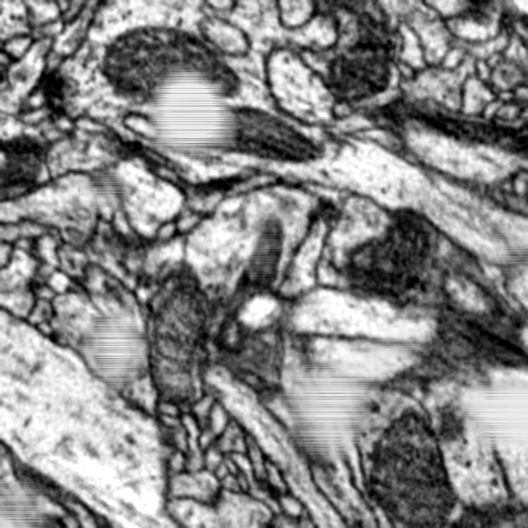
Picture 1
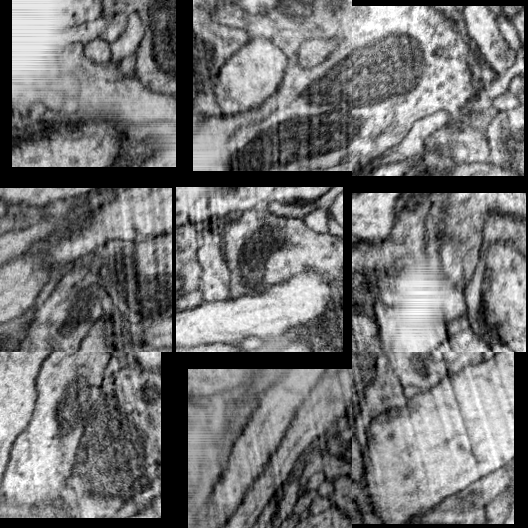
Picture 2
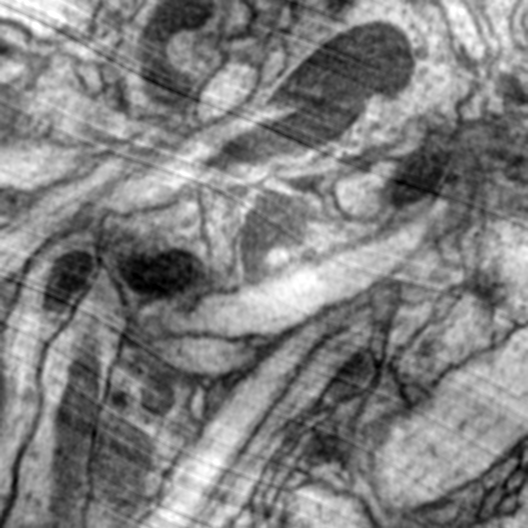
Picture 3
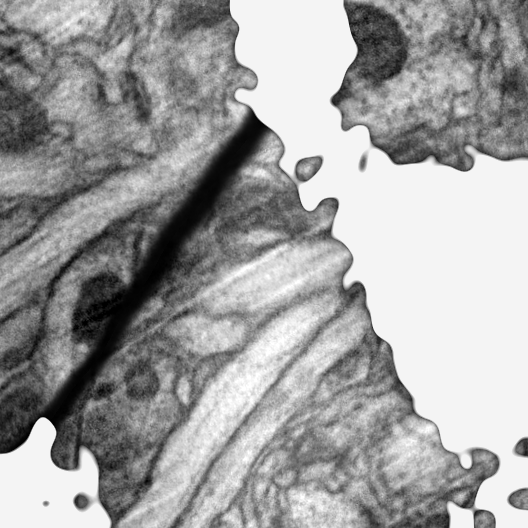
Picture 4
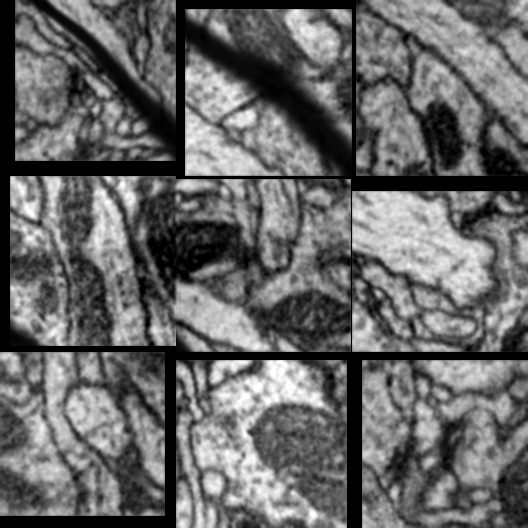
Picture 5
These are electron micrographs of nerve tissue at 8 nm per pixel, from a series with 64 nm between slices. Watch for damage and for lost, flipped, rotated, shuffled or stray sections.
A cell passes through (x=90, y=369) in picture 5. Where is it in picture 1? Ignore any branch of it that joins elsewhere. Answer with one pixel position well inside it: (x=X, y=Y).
(x=295, y=1)

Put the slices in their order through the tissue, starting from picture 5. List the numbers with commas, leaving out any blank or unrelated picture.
5, 4, 3, 2, 1

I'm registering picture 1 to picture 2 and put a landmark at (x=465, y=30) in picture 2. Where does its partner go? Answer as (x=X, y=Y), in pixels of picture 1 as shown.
(x=57, y=49)

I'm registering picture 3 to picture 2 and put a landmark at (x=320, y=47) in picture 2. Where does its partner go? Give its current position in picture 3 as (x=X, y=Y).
(x=287, y=52)

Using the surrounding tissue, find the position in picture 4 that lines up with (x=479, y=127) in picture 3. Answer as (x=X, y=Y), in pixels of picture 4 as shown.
(x=470, y=124)

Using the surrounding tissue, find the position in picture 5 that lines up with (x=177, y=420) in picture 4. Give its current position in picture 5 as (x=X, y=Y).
(x=148, y=76)

